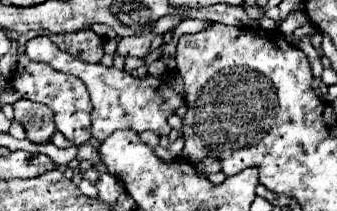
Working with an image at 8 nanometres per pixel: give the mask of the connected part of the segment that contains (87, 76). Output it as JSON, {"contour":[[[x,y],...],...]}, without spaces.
{"contour":[[[47,36],[31,38],[27,42],[27,46],[25,46],[25,56],[29,60],[33,60],[33,62],[45,62],[45,64],[51,64],[53,68],[61,70],[61,72],[75,74],[77,78],[81,78],[85,82],[85,86],[87,86],[87,90],[91,94],[91,102],[93,102],[91,140],[77,146],[79,150],[77,150],[75,158],[79,162],[89,160],[93,166],[97,166],[101,162],[101,156],[99,156],[99,148],[93,146],[93,140],[97,144],[101,144],[115,130],[135,130],[135,132],[151,130],[157,136],[169,136],[171,126],[167,124],[167,118],[171,114],[175,114],[175,110],[183,104],[183,96],[173,88],[173,80],[177,78],[177,74],[171,74],[171,72],[169,72],[169,76],[161,76],[161,78],[155,78],[155,76],[133,78],[125,70],[75,60],[67,52],[59,50]]]}

